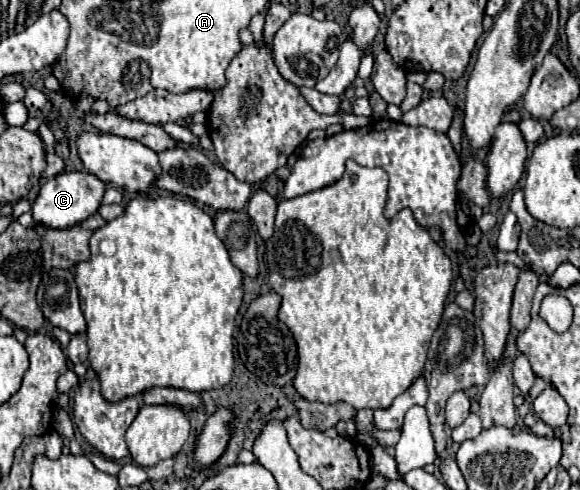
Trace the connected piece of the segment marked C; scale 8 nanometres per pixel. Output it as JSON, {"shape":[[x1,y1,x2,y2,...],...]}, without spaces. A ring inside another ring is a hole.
{"shape":[[85,171,59,173,57,177,53,177,41,185,39,195,31,209,33,221,37,225,51,227,51,229,69,229,71,225,85,221,87,217,91,217,91,213,95,213,99,209,103,193,105,193,105,183,91,173,85,173]]}

